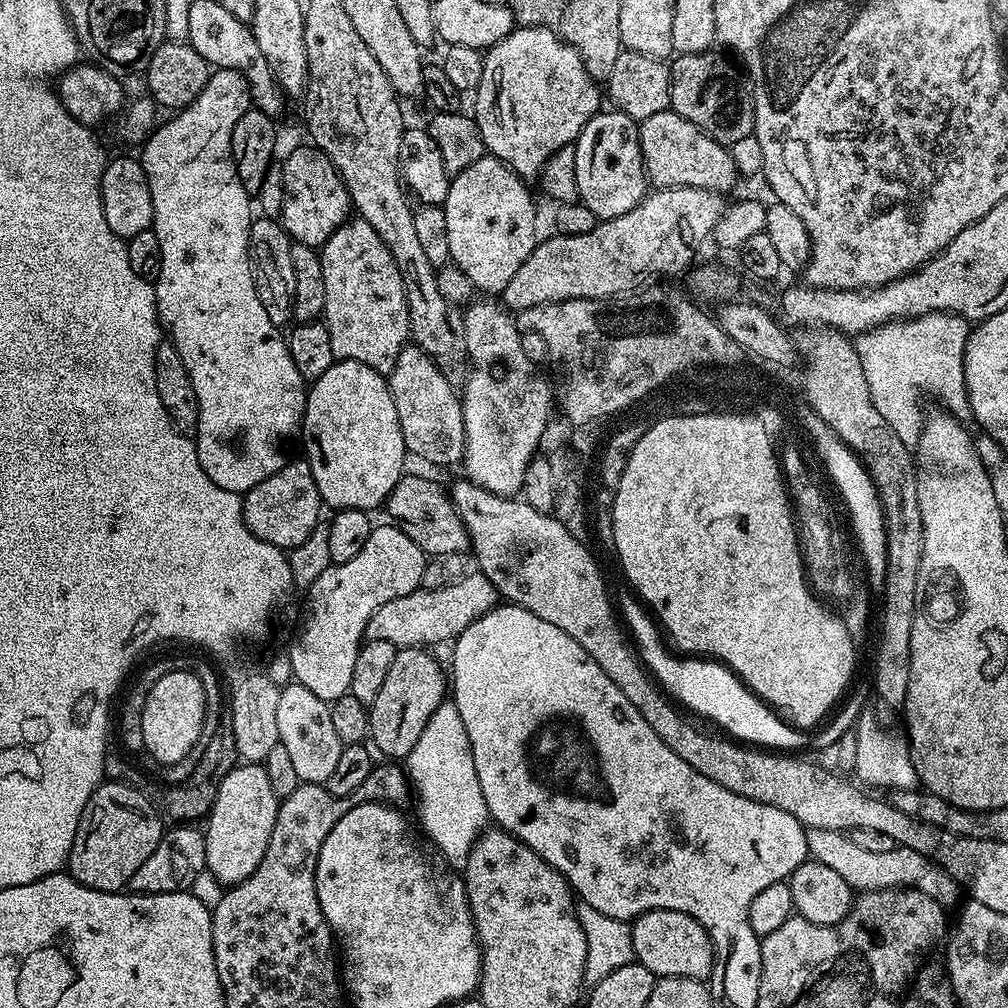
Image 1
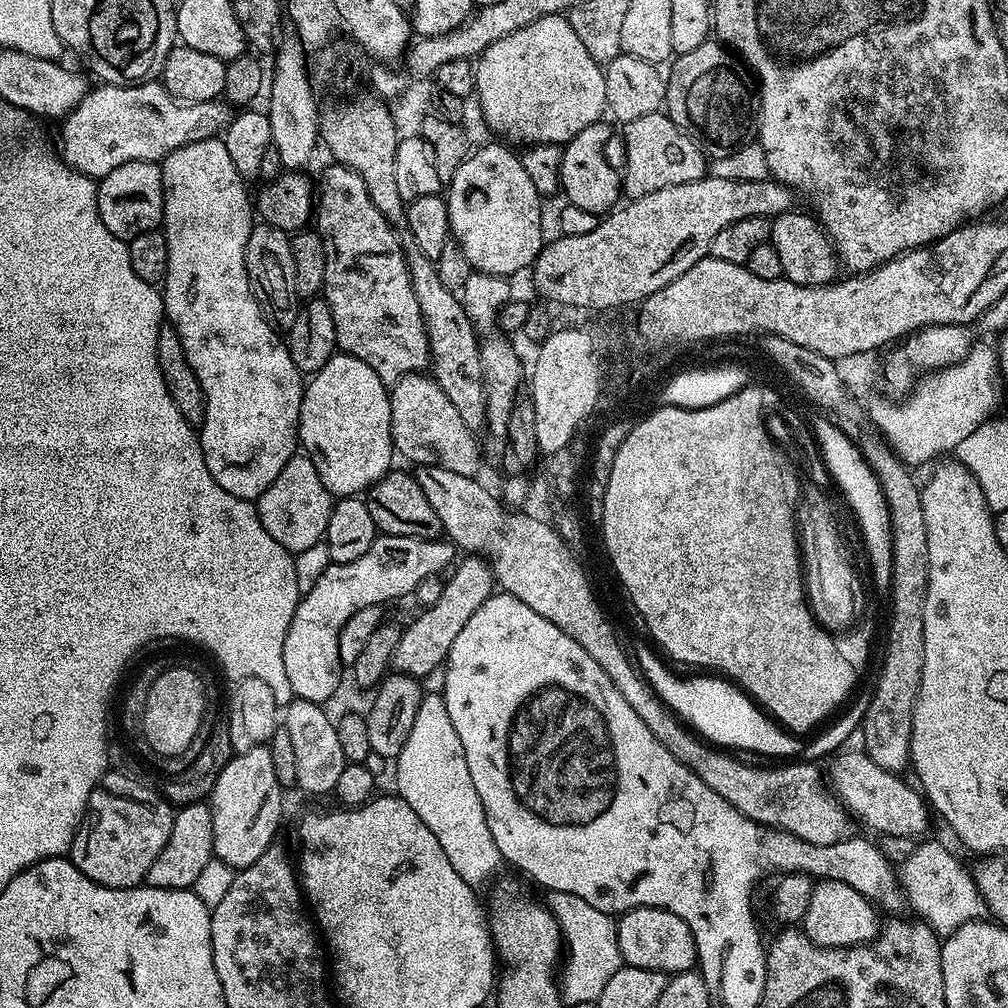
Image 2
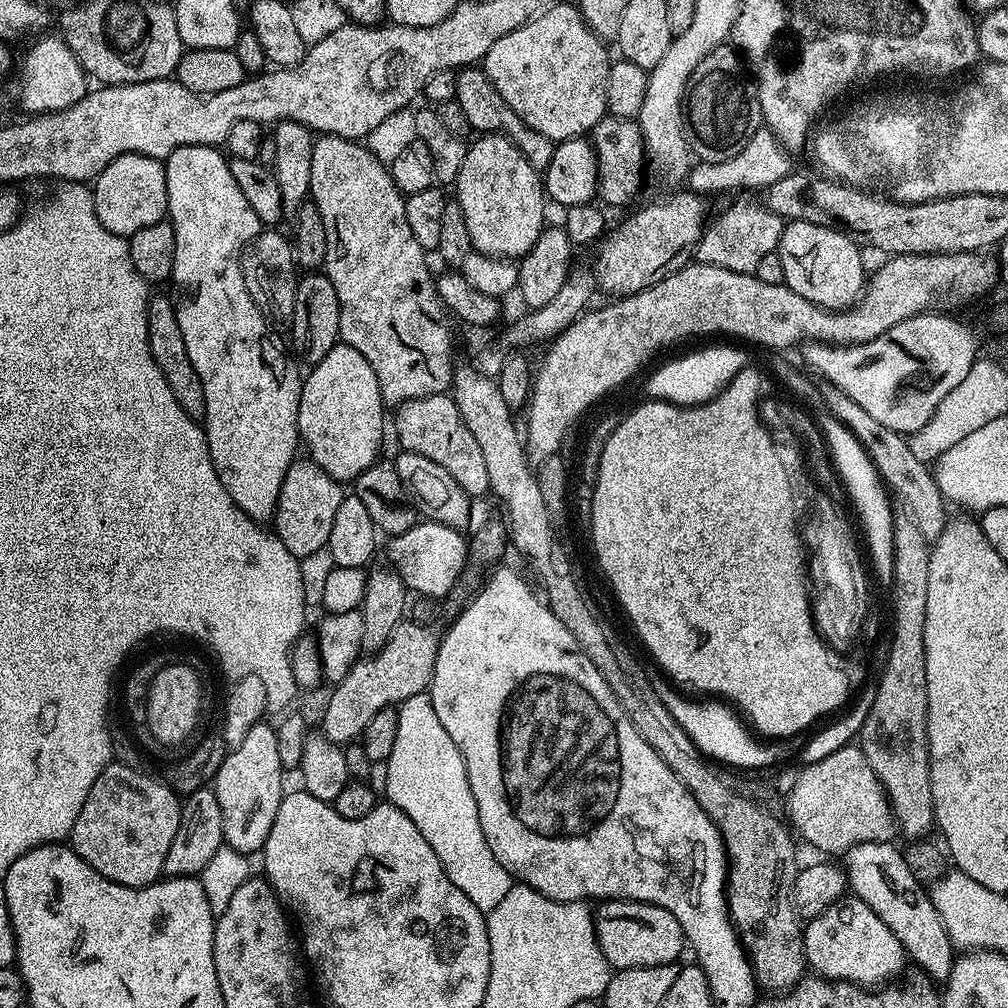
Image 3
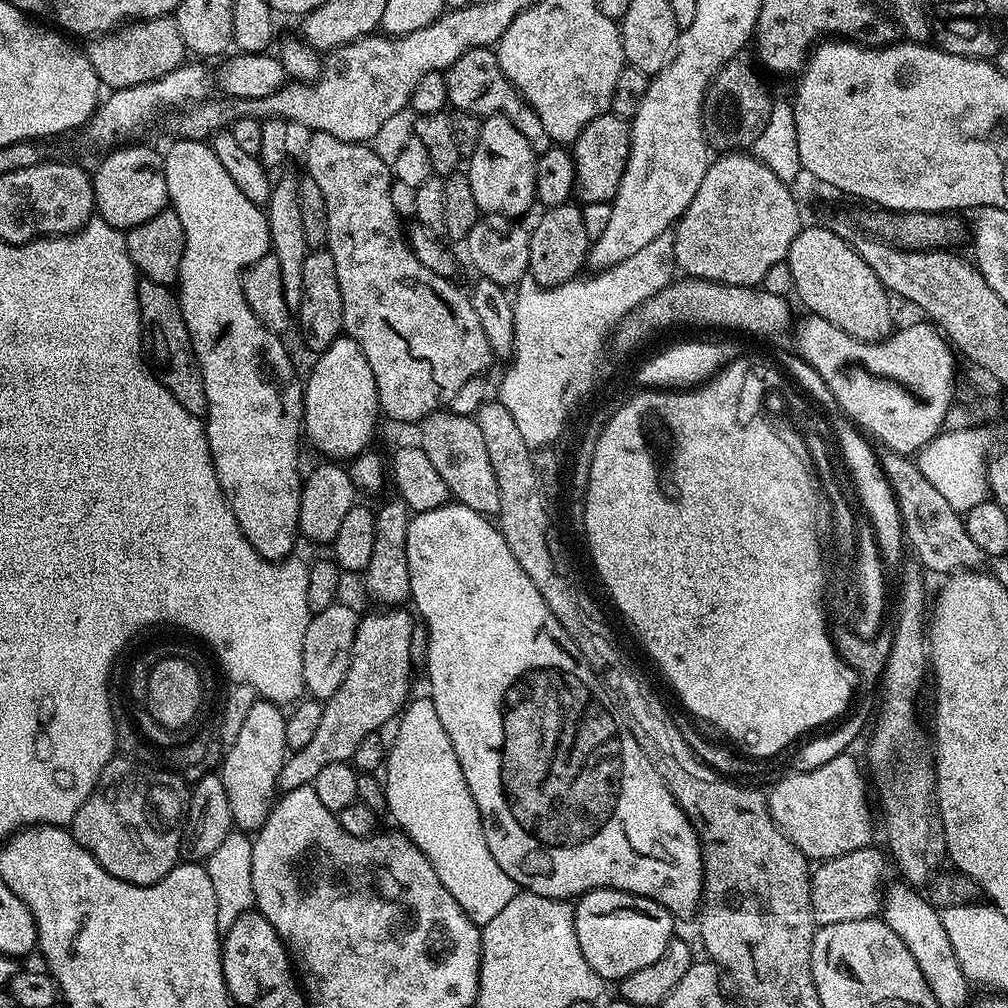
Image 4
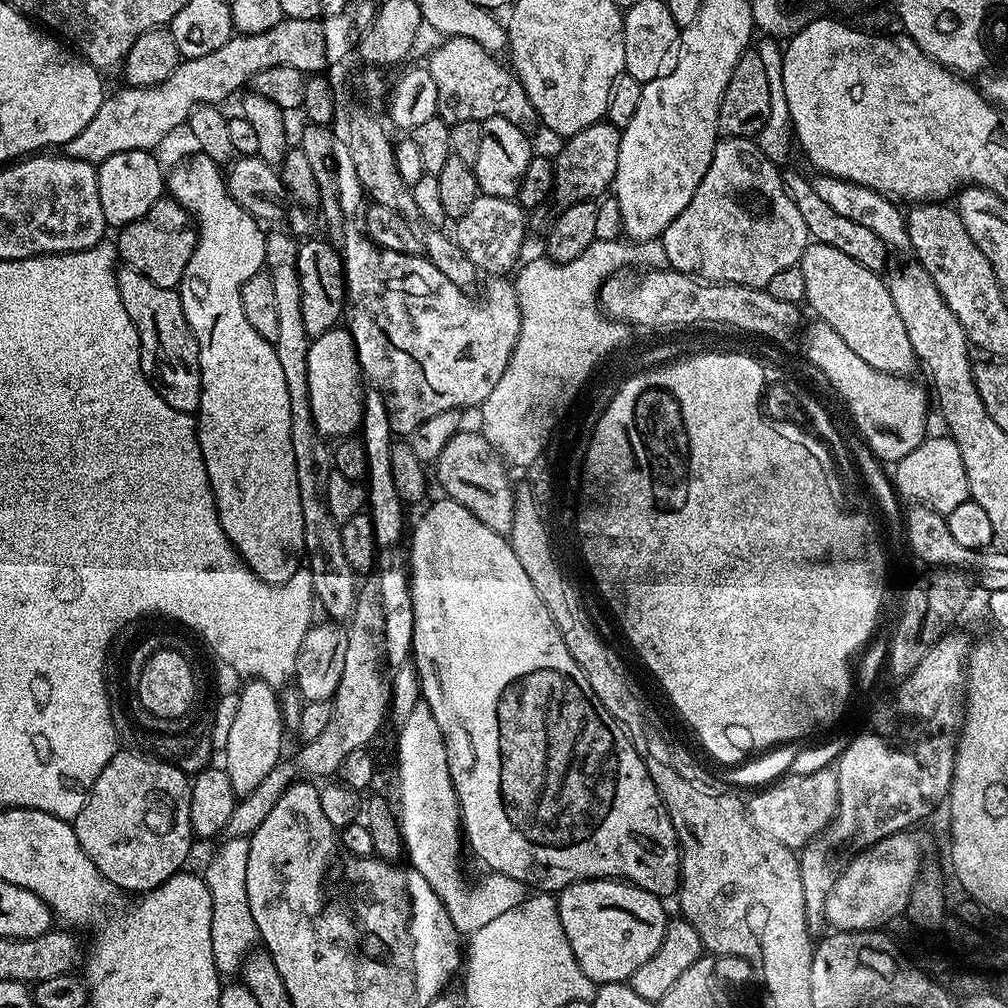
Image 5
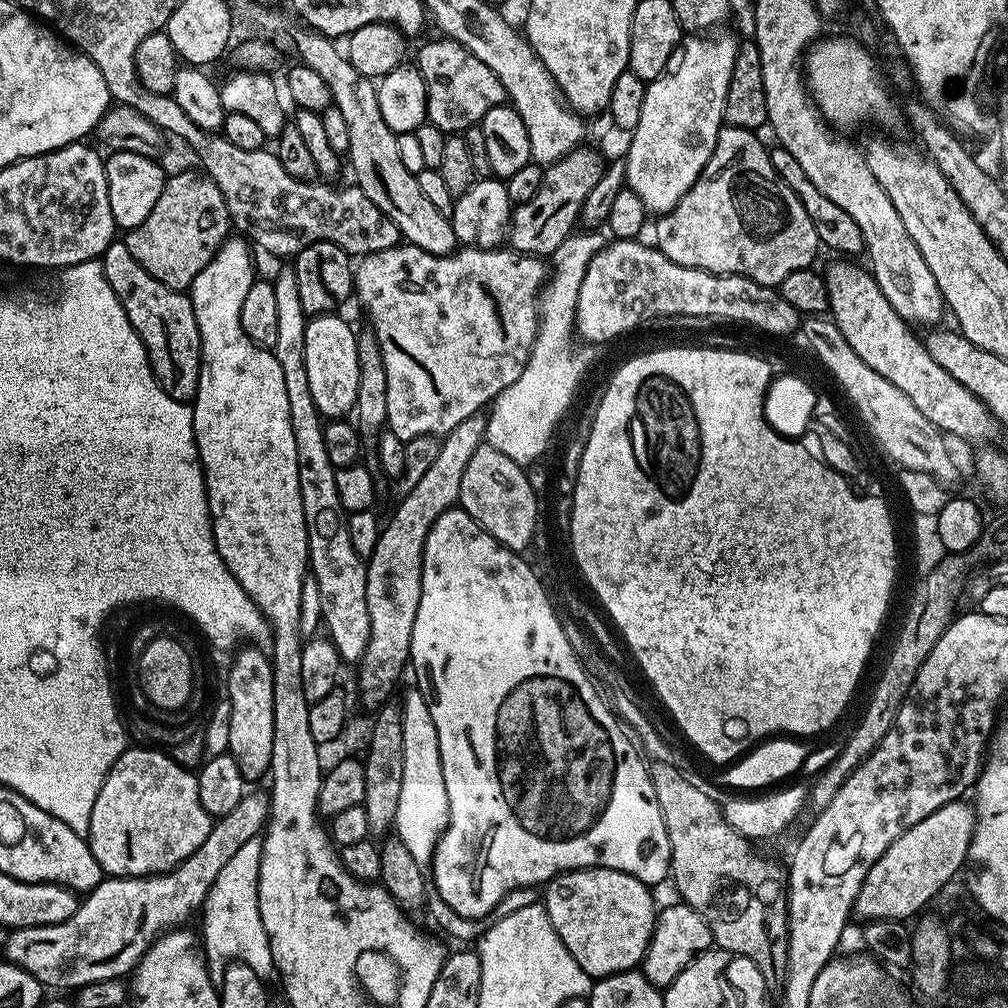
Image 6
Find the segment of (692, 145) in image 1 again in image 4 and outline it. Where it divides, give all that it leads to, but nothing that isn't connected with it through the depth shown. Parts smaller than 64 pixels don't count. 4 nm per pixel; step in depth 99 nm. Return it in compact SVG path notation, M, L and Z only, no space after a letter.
M605 114L603 116L599 116L598 118L594 118L590 121L587 126L582 130L582 134L578 134L578 138L571 145L570 151L572 154L572 161L574 162L574 166L576 167L576 174L574 177L574 192L578 197L581 196L581 201L584 204L589 204L590 202L610 202L612 199L616 197L616 191L618 190L618 186L620 185L620 179L622 178L622 174L626 170L626 162L628 161L628 150L630 147L630 124L629 121L624 120L620 116L614 116L611 114Z

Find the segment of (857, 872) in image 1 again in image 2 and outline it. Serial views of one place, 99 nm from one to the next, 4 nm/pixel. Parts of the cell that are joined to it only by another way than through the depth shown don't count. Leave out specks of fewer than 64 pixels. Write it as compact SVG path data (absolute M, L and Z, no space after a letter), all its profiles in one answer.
M921 841L914 854L899 865L900 885L907 905L912 906L937 935L949 936L969 920L983 919L988 911L971 871L964 868L942 843L926 841Z

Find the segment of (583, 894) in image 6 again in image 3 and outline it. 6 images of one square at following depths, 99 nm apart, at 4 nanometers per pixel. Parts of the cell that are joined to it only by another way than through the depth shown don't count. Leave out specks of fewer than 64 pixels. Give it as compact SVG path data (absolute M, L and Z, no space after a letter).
M606 900L595 909L594 919L596 937L613 969L674 964L686 952L684 931L678 918L653 904L637 900Z

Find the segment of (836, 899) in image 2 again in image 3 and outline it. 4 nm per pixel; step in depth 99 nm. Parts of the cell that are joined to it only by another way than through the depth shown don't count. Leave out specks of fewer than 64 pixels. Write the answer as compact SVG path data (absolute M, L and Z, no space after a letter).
M848 894L836 900L822 914L803 925L804 958L815 975L837 982L861 986L880 986L892 982L906 965L904 947L894 938L890 926L866 906L866 902Z

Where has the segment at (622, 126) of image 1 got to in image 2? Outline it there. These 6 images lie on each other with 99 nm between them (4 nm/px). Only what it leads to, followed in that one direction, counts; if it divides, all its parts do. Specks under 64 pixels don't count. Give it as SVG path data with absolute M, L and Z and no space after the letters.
M601 122L586 126L582 134L578 134L563 145L564 157L560 171L560 187L563 199L574 206L582 206L582 210L590 210L597 214L607 213L617 207L622 196L622 176L612 169L610 161L604 157L604 143L611 138L612 132Z

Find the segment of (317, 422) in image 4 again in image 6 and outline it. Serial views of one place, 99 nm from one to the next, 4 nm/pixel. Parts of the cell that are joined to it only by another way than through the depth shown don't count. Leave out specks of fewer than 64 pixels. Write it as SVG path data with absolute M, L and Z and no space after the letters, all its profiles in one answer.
M340 314L313 316L306 326L306 378L310 378L310 394L314 394L314 406L318 406L321 417L344 418L351 413L358 398L358 346L357 329L351 328Z

